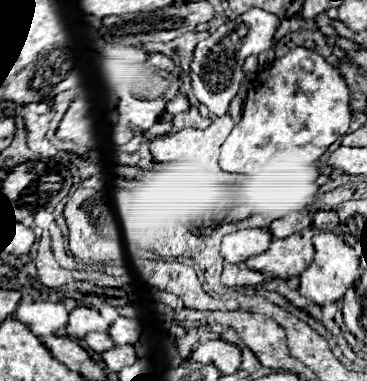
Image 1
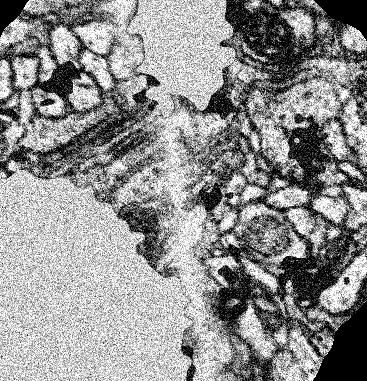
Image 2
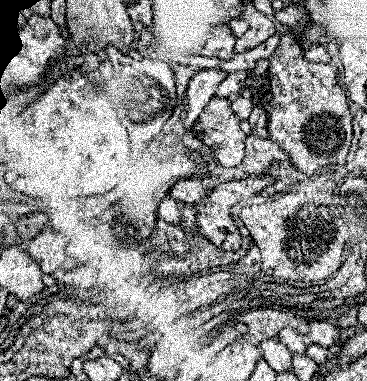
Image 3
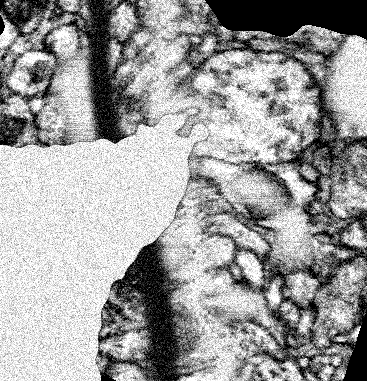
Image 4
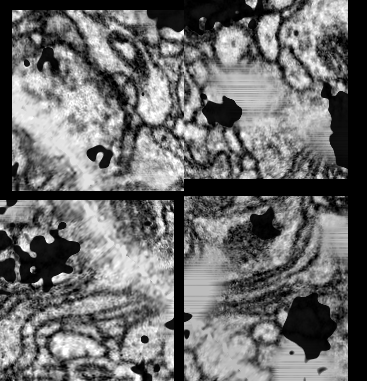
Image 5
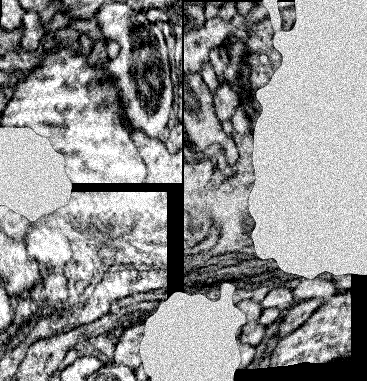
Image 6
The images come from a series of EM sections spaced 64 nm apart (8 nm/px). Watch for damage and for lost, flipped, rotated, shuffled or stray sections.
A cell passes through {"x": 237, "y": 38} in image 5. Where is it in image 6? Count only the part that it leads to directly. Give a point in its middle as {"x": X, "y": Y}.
{"x": 219, "y": 61}

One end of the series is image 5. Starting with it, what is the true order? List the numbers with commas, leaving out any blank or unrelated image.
5, 2, 1, 6, 3, 4

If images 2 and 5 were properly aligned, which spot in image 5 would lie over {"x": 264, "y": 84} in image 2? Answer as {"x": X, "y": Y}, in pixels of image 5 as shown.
{"x": 301, "y": 165}

